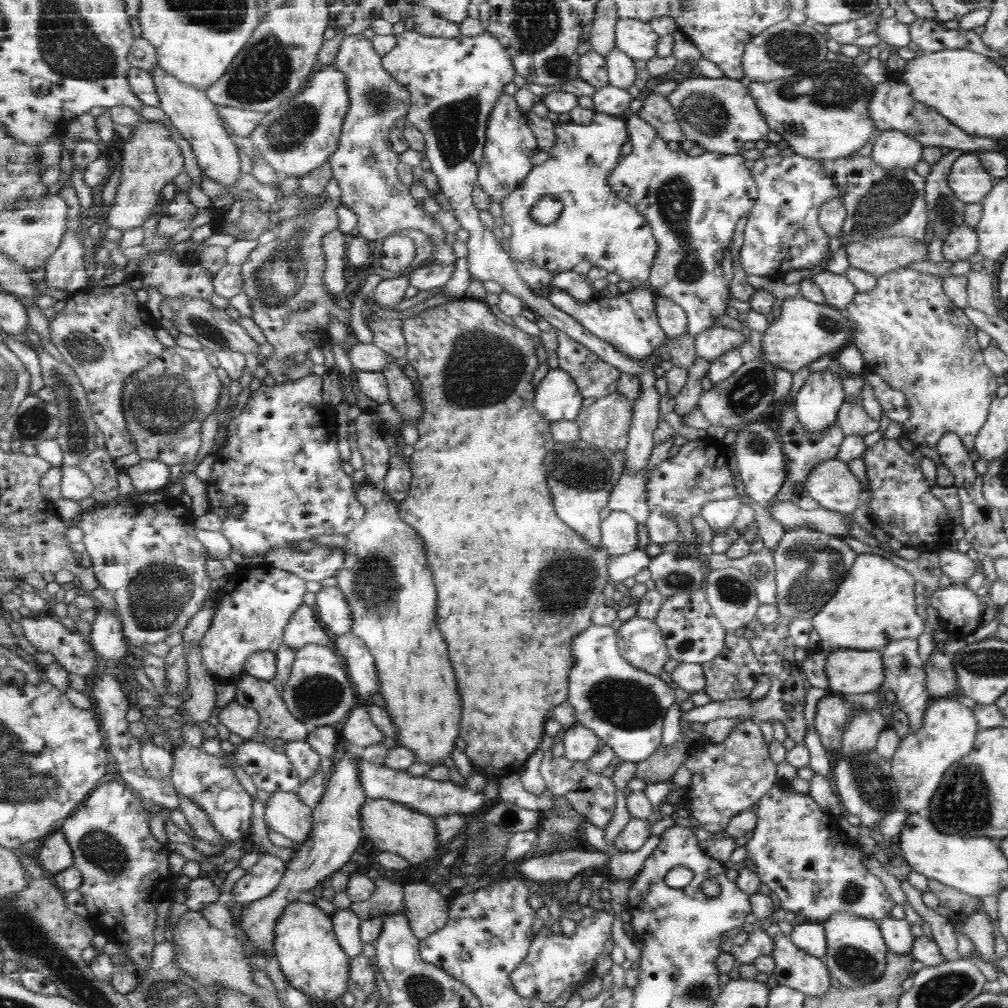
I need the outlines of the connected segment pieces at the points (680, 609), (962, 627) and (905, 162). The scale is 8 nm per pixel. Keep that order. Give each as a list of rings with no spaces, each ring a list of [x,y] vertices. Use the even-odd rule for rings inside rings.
[[[702,589],[667,597],[656,622],[662,627],[672,658],[680,662],[704,664],[714,660],[714,657],[724,650],[727,630],[712,612],[712,607]]]
[[[964,584],[934,590],[930,601],[938,610],[942,630],[951,638],[965,638],[982,625],[985,607],[975,591]]]
[[[879,130],[873,138],[871,158],[884,170],[912,168],[922,160],[923,144],[898,130]]]

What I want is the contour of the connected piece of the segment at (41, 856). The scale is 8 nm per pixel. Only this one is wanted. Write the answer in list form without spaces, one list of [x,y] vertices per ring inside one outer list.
[[[61,830],[42,841],[35,855],[43,869],[57,875],[75,866],[76,856],[68,838]]]

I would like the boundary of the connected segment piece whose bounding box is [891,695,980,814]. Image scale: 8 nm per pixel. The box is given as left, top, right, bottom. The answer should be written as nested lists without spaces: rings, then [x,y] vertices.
[[[955,695],[938,698],[928,705],[920,730],[908,732],[899,740],[891,761],[891,776],[899,791],[901,806],[910,814],[928,808],[930,800],[948,768],[953,768],[962,756],[974,749],[976,732],[980,730],[974,711],[961,704]]]

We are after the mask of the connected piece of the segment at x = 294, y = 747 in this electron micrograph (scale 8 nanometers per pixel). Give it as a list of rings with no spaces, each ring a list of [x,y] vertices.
[[[306,740],[288,741],[286,754],[298,770],[303,784],[312,781],[322,769],[323,756]]]

